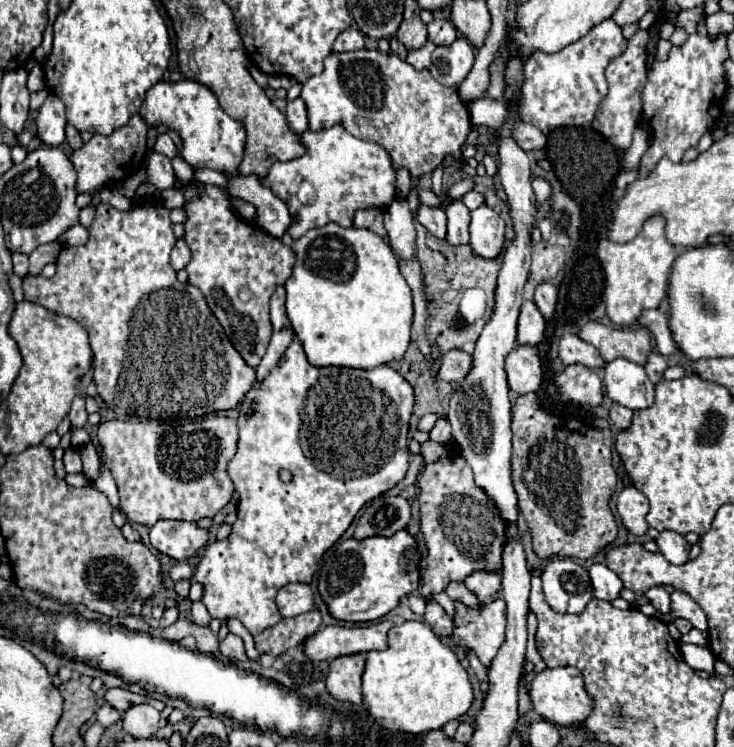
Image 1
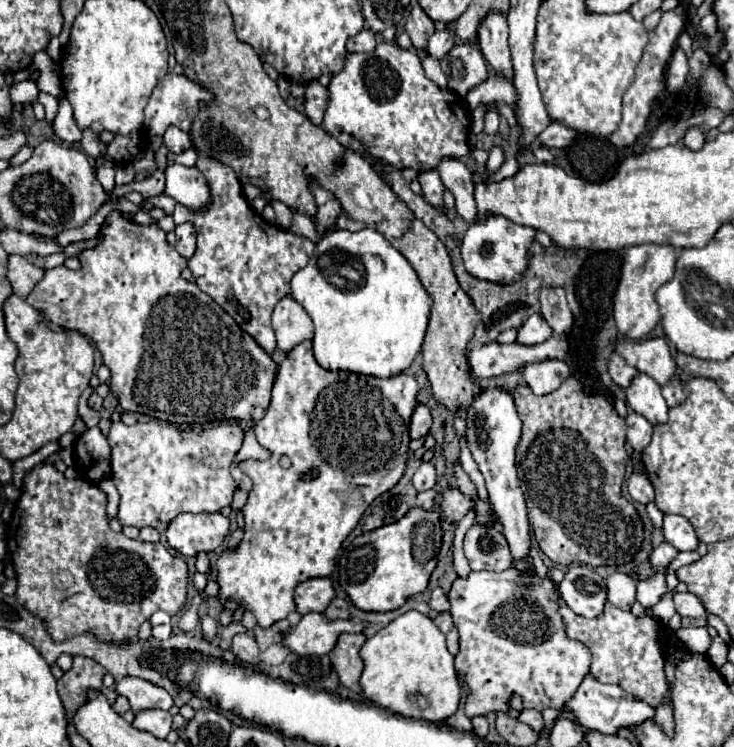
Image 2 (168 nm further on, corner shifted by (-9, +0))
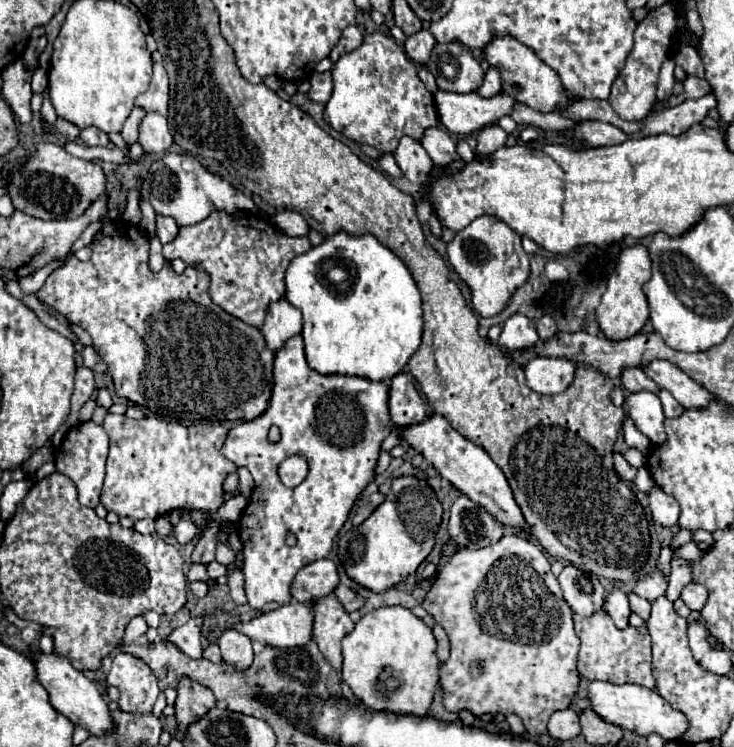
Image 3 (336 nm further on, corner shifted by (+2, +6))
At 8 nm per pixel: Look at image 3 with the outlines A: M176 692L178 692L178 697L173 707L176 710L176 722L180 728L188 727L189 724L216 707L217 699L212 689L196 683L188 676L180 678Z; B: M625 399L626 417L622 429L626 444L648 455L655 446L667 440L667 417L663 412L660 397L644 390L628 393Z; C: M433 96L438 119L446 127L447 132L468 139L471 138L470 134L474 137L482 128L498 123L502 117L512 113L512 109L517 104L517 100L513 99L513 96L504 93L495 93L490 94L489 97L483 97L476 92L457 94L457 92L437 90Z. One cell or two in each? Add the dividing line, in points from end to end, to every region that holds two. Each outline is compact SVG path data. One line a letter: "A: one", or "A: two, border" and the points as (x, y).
A: one
B: two, border (626, 416), (651, 441), (653, 447)
C: one

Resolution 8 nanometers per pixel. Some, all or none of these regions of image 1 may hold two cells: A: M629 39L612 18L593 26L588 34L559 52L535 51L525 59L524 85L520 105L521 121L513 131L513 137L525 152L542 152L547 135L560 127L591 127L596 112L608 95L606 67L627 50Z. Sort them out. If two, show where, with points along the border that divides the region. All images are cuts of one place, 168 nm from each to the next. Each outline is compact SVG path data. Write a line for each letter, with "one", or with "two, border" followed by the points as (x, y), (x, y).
A: two, border (520, 121), (535, 125), (546, 135)

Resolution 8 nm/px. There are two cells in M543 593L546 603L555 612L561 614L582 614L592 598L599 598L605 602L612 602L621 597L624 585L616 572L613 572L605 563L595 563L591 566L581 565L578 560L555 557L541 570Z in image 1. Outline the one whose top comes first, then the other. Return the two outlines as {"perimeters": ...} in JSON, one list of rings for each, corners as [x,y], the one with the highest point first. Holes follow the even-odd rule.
{"perimeters":[[[[555,557],[541,570],[546,603],[561,614],[582,614],[594,598],[590,575],[578,560]]],[[[605,563],[591,564],[587,568],[595,598],[612,602],[621,597],[624,585],[616,572],[613,572]]]]}

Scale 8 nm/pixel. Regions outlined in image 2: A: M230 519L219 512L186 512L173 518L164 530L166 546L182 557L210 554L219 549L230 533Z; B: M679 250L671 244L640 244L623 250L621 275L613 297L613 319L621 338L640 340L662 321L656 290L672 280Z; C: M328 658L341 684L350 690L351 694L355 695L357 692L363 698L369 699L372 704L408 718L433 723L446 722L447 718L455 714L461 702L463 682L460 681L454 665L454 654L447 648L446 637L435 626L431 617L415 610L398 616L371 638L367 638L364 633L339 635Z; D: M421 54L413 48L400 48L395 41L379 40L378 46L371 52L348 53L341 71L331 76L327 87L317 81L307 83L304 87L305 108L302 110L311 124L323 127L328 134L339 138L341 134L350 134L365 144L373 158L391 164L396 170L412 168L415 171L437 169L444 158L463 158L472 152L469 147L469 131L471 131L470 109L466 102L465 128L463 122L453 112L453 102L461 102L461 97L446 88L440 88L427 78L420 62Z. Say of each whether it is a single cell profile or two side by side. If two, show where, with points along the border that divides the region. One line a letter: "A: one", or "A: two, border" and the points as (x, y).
A: one
B: one
C: two, border (367, 638), (359, 651), (359, 656), (363, 663), (363, 669), (358, 680), (361, 694)
D: two, border (326, 87), (327, 103), (321, 124)

